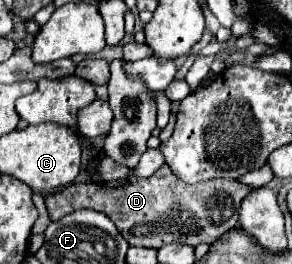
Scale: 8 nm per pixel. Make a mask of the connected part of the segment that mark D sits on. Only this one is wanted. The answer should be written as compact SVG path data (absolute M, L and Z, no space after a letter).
M163 164L149 178L127 178L115 182L75 182L59 192L47 194L45 204L51 212L51 220L77 208L93 208L105 212L129 246L161 248L163 244L213 244L225 232L231 232L239 222L239 208L245 196L251 194L251 186L239 180L205 180L199 184L187 184L179 180L167 164Z

